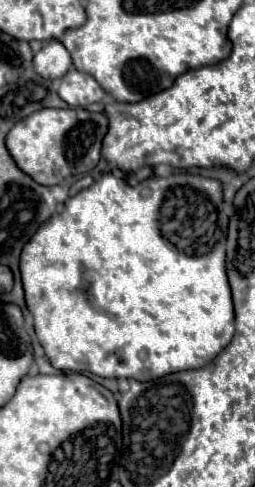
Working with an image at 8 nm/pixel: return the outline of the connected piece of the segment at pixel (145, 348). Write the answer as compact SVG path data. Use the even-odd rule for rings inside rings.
M107 173L91 187L67 199L65 209L59 215L43 221L37 233L25 243L19 261L25 305L33 315L33 327L49 363L61 371L75 371L75 373L89 371L99 377L109 377L109 379L125 377L137 381L157 379L159 375L167 375L171 371L183 371L183 369L207 365L233 339L235 315L233 315L227 273L225 273L225 239L227 239L227 215L223 213L221 185L215 179L205 179L197 175L169 175L169 177L151 177L145 179L145 183L139 183L137 187L129 187L125 185L123 179L117 179ZM89 263L105 263L105 265L99 269L99 273L95 269L97 265L93 265L93 275L91 275L91 271L87 269Z

